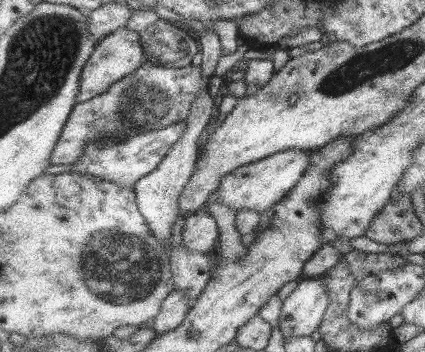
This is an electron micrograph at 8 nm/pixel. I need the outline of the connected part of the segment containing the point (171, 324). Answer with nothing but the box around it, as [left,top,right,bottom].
[151,291,192,336]

